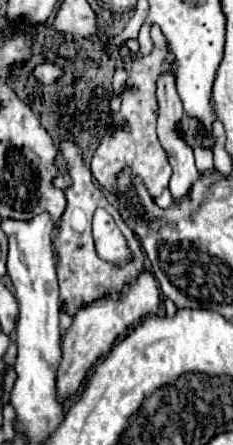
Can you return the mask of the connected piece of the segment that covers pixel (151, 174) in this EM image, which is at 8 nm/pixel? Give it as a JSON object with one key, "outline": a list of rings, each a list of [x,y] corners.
{"outline":[[[152,25],[152,43],[154,49],[150,55],[142,57],[142,59],[126,59],[126,69],[130,73],[126,85],[136,87],[138,93],[124,93],[122,95],[122,107],[118,111],[118,115],[114,117],[114,123],[122,123],[128,121],[130,123],[130,131],[122,131],[120,127],[114,129],[110,127],[106,131],[106,135],[102,137],[94,157],[92,157],[92,173],[98,179],[98,183],[112,191],[114,187],[114,175],[118,171],[122,171],[124,167],[130,167],[132,173],[138,173],[144,179],[144,185],[148,187],[152,197],[158,197],[162,193],[162,189],[168,185],[172,169],[168,165],[166,153],[156,137],[156,117],[158,117],[158,103],[156,103],[156,77],[160,73],[164,73],[166,63],[164,63],[164,55],[166,55],[166,37],[162,35],[162,31],[158,29],[158,25]]]}

